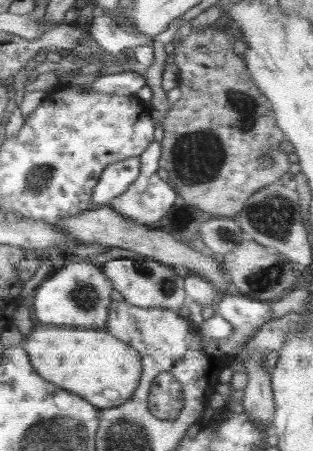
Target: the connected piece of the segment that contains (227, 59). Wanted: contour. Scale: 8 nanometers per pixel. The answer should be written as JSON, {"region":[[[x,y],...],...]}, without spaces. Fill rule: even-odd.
{"region":[[[227,24],[222,27],[205,26],[203,32],[192,32],[174,48],[175,64],[180,74],[178,87],[181,97],[171,104],[166,111],[167,115],[162,119],[159,166],[167,170],[169,184],[184,202],[214,217],[233,218],[240,214],[251,194],[279,181],[288,172],[291,163],[287,154],[277,147],[286,138],[277,126],[271,102],[255,85],[253,77],[247,71],[244,56],[235,54],[233,36],[215,34],[227,32],[225,26]],[[267,155],[275,158],[275,162],[267,167],[261,166],[258,158]]]}

